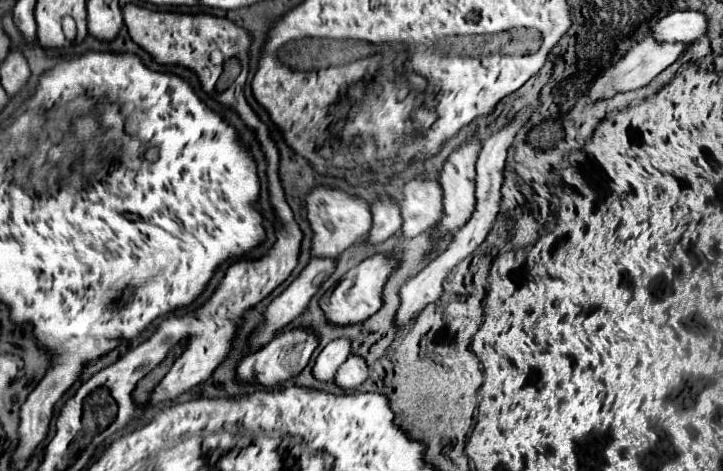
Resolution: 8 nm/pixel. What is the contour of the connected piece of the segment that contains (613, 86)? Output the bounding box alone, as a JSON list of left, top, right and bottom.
[591,34,687,100]

